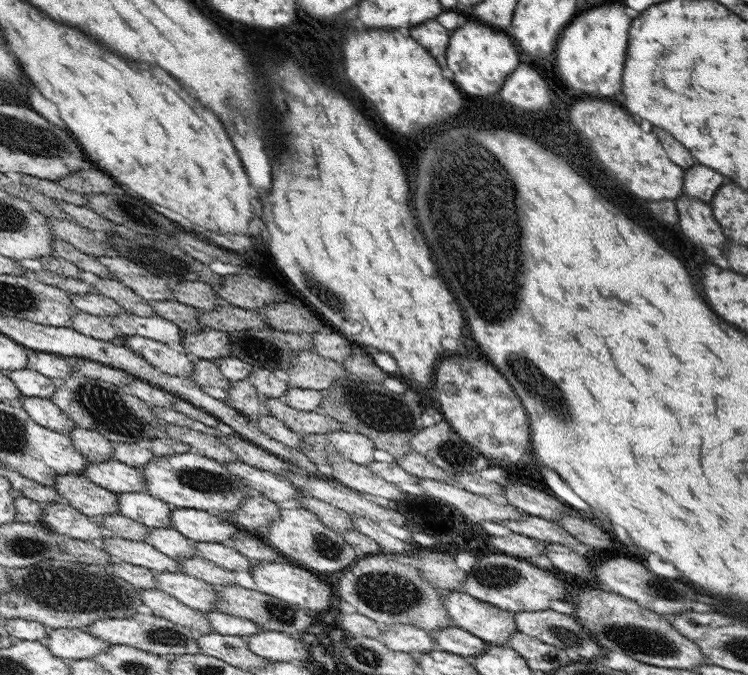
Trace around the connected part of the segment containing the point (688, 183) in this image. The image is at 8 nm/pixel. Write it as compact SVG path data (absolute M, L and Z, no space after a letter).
M693 166L685 172L683 178L682 192L688 194L691 198L696 198L707 203L715 190L723 184L723 176L705 168L705 166Z

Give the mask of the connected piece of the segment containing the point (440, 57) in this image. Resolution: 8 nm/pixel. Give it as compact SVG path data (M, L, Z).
M434 19L427 20L407 30L407 35L415 38L437 62L439 66L445 66L445 49L449 40L448 30L445 30Z

